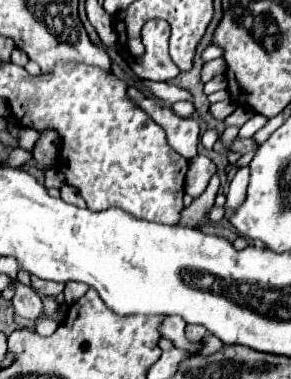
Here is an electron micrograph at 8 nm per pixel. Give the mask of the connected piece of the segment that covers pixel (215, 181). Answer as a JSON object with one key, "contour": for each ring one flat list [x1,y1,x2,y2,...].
{"contour":[[213,174,213,178,209,180,207,190,205,190,199,198,195,198,195,202,193,202,189,208,185,208,185,210,181,212,181,224,183,224,183,226,195,226,195,224,199,224,201,220,205,220,205,218,207,218,207,210,209,210,209,208,213,206,213,202,215,202,217,190,219,190,219,176]]}

